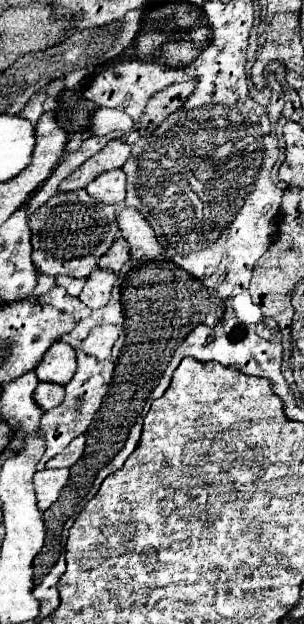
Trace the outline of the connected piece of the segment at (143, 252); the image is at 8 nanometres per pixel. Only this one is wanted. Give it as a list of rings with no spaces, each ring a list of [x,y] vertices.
[[[125,206],[117,214],[117,226],[119,226],[121,236],[129,242],[131,256],[135,260],[147,262],[147,260],[155,260],[157,256],[163,254],[163,248],[157,242],[153,228],[149,226],[149,222],[143,216],[139,216],[139,210]]]

